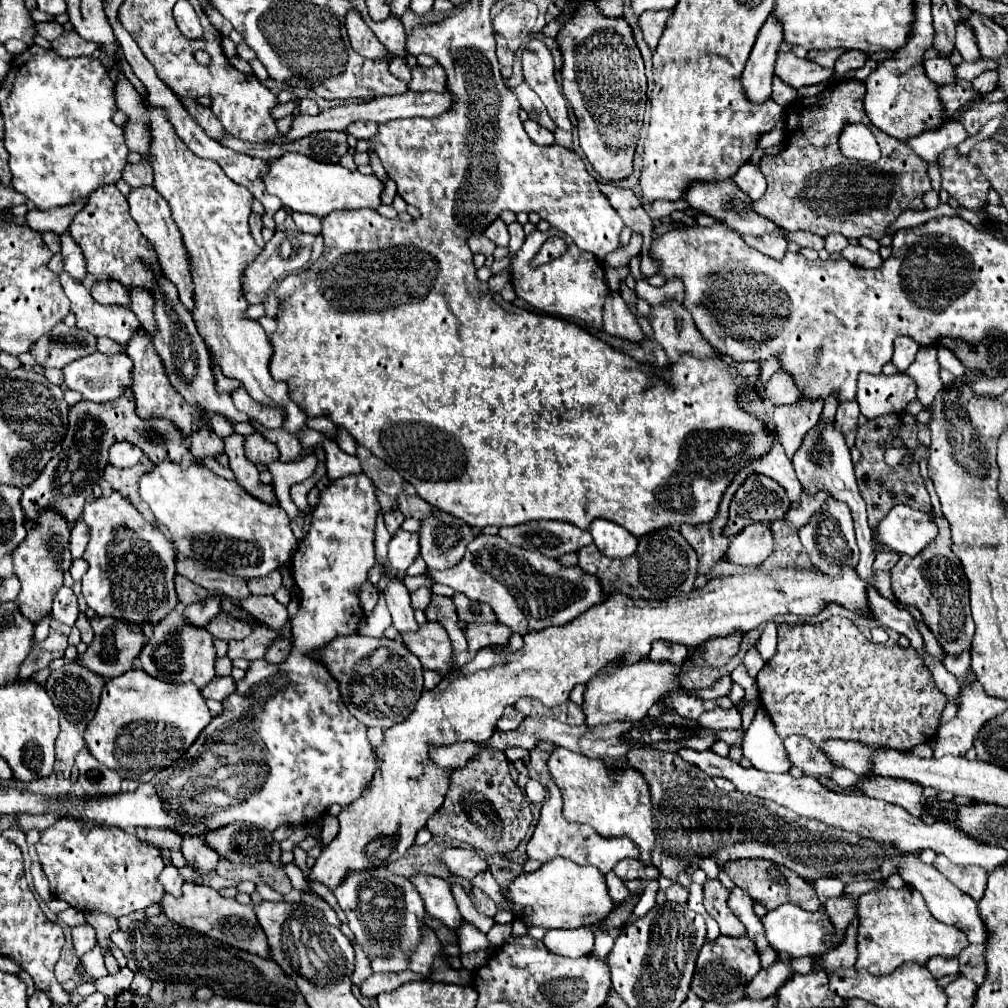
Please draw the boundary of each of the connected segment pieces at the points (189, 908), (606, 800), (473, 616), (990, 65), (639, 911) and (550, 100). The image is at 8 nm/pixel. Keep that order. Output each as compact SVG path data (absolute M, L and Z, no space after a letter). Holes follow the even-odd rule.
M184 882L182 896L174 898L172 894L166 892L160 900L160 906L162 906L162 914L172 918L172 922L180 922L180 926L188 926L196 932L208 934L210 938L216 938L216 940L236 946L240 950L248 950L248 952L258 954L262 958L268 958L268 954L270 954L266 936L264 936L262 928L258 926L254 908L240 904L236 898L224 898L216 890L212 890L204 884Z
M556 748L550 754L548 768L550 768L550 776L556 782L556 786L560 788L560 794L564 800L564 804L562 804L564 818L568 818L570 822L586 822L604 838L622 838L622 836L632 838L632 842L636 842L636 846L640 850L640 862L644 866L652 866L652 850L656 844L656 834L652 828L652 804L650 804L648 782L642 776L642 772L638 772L634 768L608 770L602 760L590 760L584 754L570 752L566 748ZM608 774L618 774L618 778L612 780Z
M456 594L452 600L456 604L460 628L464 628L466 622L496 622L494 612L492 612L490 606L480 604L480 602L472 602L464 594Z
M982 58L976 62L963 61L955 67L955 74L957 79L972 81L984 70L996 70L997 67L997 62L995 60L988 60L988 58Z
M656 880L648 882L648 884L646 884L646 890L644 890L644 894L638 898L638 902L636 902L636 906L634 906L634 910L632 910L630 918L628 918L628 922L636 922L638 918L642 918L642 916L654 906L656 892L658 892L658 882L656 882Z
M532 38L524 46L522 70L524 70L524 80L540 96L540 100L544 102L554 124L562 130L570 130L566 98L562 96L560 86L554 76L554 58L552 58L550 48L542 40Z

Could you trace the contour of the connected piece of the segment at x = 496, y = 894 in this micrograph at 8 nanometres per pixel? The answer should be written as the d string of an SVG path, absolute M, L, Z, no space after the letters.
M484 870L476 878L472 878L470 884L474 888L480 888L484 894L488 894L498 904L500 910L512 910L512 904L504 898L504 890L498 886L498 882L492 878L492 874L488 870Z

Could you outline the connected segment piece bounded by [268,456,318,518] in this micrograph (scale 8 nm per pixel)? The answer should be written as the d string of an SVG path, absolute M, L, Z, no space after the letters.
M306 456L304 460L290 462L290 464L284 464L278 460L268 466L268 470L272 474L272 490L278 498L278 504L286 510L286 514L290 518L298 516L298 508L290 500L290 486L300 484L306 478L310 478L314 474L316 466L318 466L318 458L314 458L314 456Z

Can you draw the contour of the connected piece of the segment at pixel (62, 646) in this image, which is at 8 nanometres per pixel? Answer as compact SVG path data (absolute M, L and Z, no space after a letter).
M52 618L50 622L50 634L44 642L32 646L32 652L26 656L26 660L20 666L20 680L28 680L34 672L40 672L48 668L48 664L56 658L64 656L64 650L68 648L68 634L70 628L58 620Z

